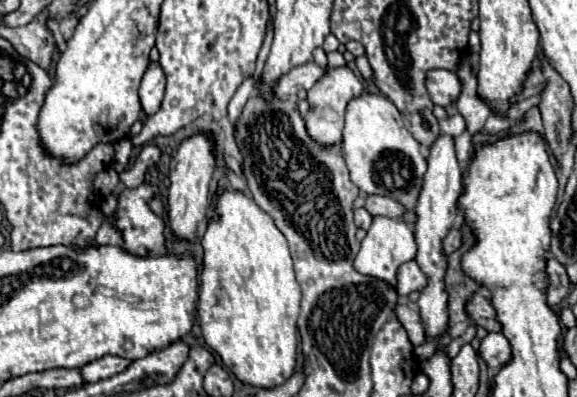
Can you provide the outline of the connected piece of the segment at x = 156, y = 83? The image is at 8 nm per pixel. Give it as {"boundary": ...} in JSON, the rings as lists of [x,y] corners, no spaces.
{"boundary":[[[150,62],[148,64],[148,70],[140,82],[140,102],[142,102],[142,108],[148,116],[156,114],[160,104],[162,104],[162,98],[164,98],[164,86],[166,86],[166,76],[164,76],[164,70],[160,68],[158,62]]]}

